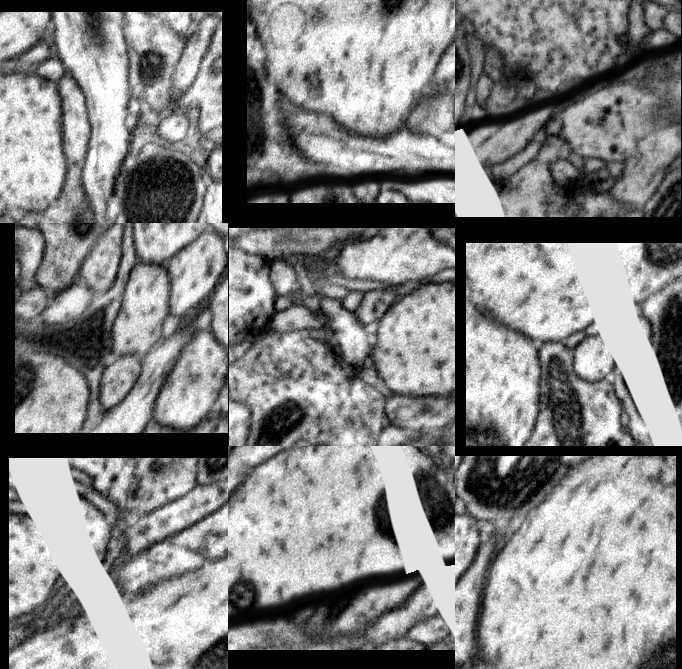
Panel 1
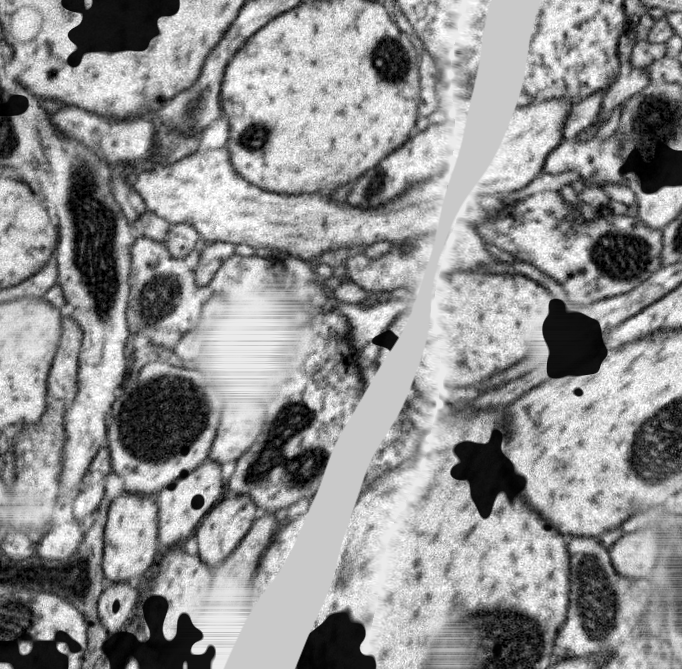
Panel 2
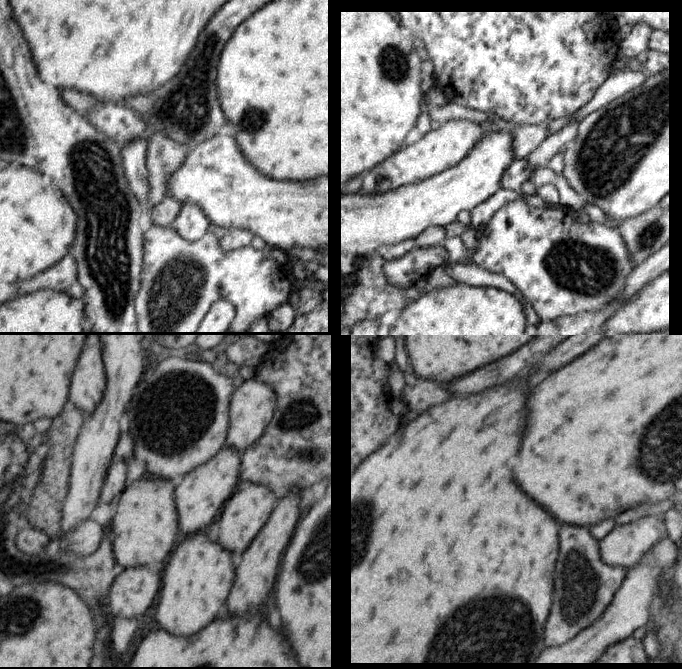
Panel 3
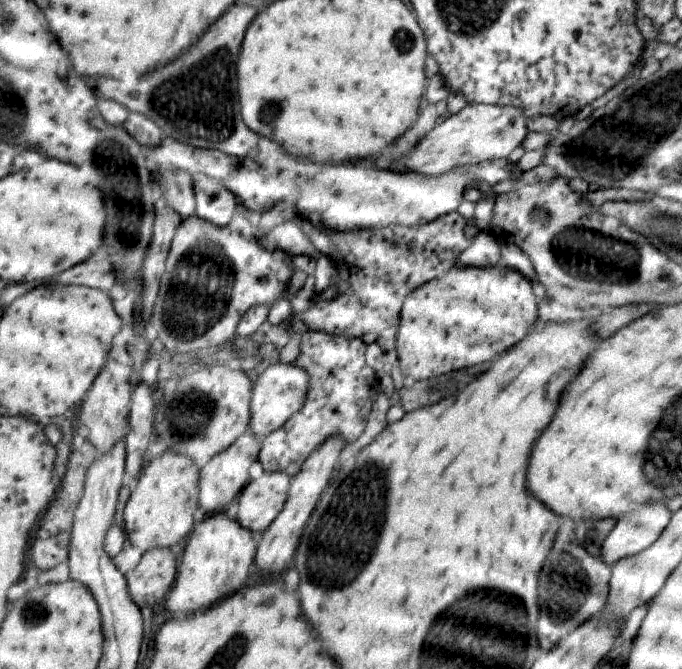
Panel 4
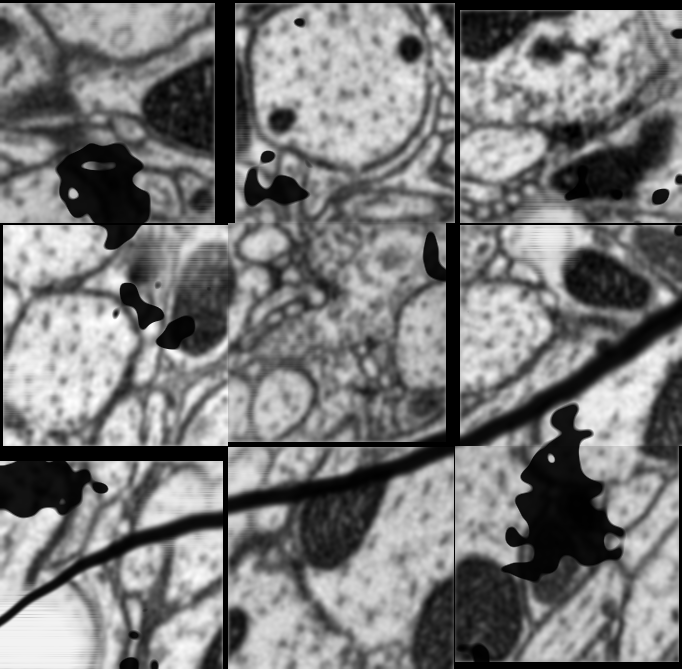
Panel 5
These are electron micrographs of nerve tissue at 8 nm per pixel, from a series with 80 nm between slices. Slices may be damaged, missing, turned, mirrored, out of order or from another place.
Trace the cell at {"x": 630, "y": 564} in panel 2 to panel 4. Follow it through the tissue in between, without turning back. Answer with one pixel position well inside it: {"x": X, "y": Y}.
{"x": 634, "y": 532}

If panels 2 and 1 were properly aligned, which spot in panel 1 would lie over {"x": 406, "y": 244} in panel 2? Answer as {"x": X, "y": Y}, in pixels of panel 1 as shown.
{"x": 389, "y": 235}

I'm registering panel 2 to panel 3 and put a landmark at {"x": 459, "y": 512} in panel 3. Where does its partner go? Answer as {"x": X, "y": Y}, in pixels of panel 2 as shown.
{"x": 466, "y": 514}

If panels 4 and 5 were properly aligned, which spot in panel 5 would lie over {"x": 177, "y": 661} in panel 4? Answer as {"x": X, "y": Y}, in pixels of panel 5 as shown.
{"x": 167, "y": 663}

